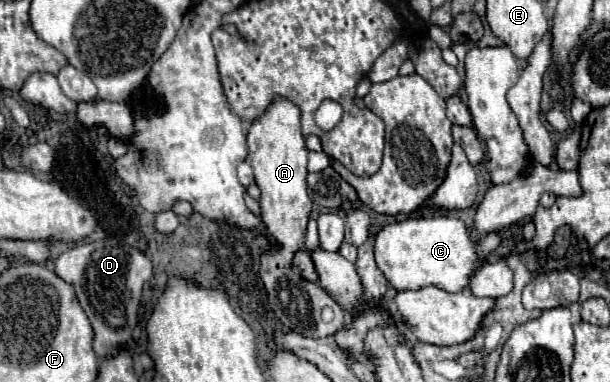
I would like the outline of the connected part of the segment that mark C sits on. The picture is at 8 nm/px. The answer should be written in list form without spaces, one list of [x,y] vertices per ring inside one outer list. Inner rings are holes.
[[[442,215],[442,217],[408,217],[404,221],[396,221],[396,223],[382,227],[376,235],[374,255],[376,255],[376,263],[378,263],[380,271],[386,275],[386,279],[390,281],[390,285],[396,291],[408,291],[408,289],[416,291],[416,289],[434,285],[448,293],[460,293],[470,285],[470,279],[474,277],[474,273],[486,263],[478,255],[478,239],[472,237],[470,227],[462,219],[446,217],[446,215]]]

